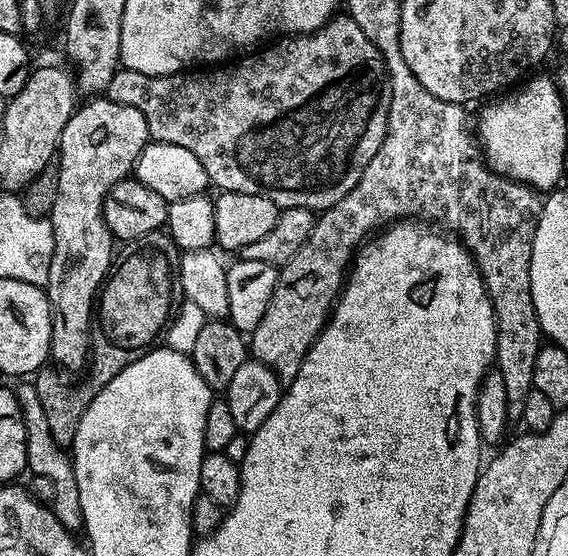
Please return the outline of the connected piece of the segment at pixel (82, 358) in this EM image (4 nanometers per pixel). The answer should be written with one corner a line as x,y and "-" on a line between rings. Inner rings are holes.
96,96
85,102
88,102
85,106
84,103
77,105
66,128
62,128
58,151
58,194
50,215
54,232
54,256
50,260
50,276
46,287
48,302
52,305
50,358
53,363
57,362
57,367
65,371
83,371
89,365
94,307
114,262
114,239
108,221
104,218
104,197
110,192
110,188
114,188
114,184
118,184
133,173
141,152
150,141
146,116
142,116
138,108
118,104
106,96

